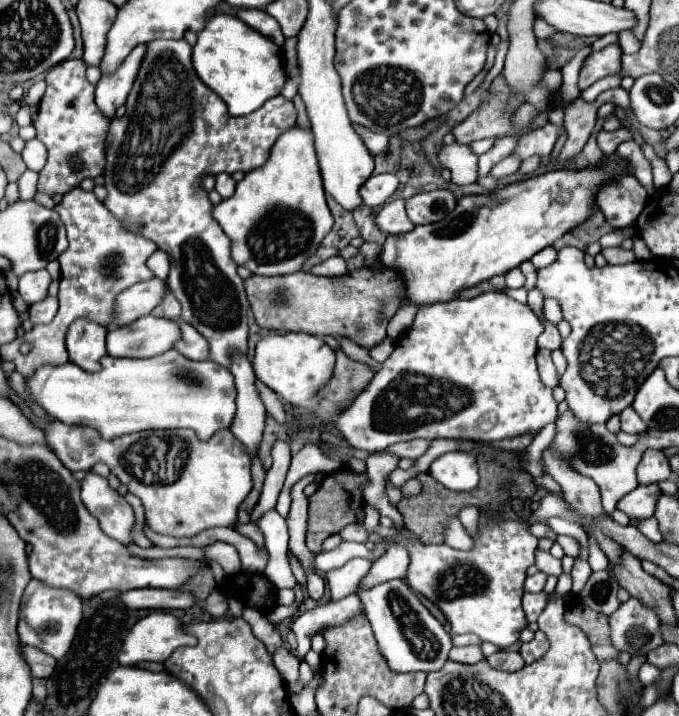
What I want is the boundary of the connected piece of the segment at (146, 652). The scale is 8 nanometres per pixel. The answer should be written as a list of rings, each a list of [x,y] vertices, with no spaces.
[[[154,611],[140,619],[126,635],[118,663],[136,665],[140,661],[160,661],[164,663],[174,649],[184,645],[194,645],[196,639],[182,631],[182,623],[168,613]]]

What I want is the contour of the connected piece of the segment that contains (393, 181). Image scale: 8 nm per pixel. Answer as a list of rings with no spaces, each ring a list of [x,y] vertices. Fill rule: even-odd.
[[[380,173],[380,175],[372,175],[360,187],[360,195],[364,205],[382,207],[392,197],[396,187],[398,187],[398,177],[394,173]]]

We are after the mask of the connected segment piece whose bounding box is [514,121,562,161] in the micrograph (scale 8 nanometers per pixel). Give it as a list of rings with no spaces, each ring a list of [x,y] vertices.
[[[548,121],[544,127],[540,127],[540,129],[528,133],[528,135],[524,135],[520,139],[514,155],[518,155],[522,161],[528,159],[528,157],[532,157],[532,155],[546,157],[552,151],[552,147],[554,147],[556,139],[560,137],[560,133],[562,133],[562,129]]]

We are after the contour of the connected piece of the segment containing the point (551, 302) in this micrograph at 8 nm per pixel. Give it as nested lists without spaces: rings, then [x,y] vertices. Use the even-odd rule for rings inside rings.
[[[546,299],[544,301],[544,317],[550,323],[558,323],[562,319],[562,311],[560,311],[560,305],[558,305],[556,299]]]

